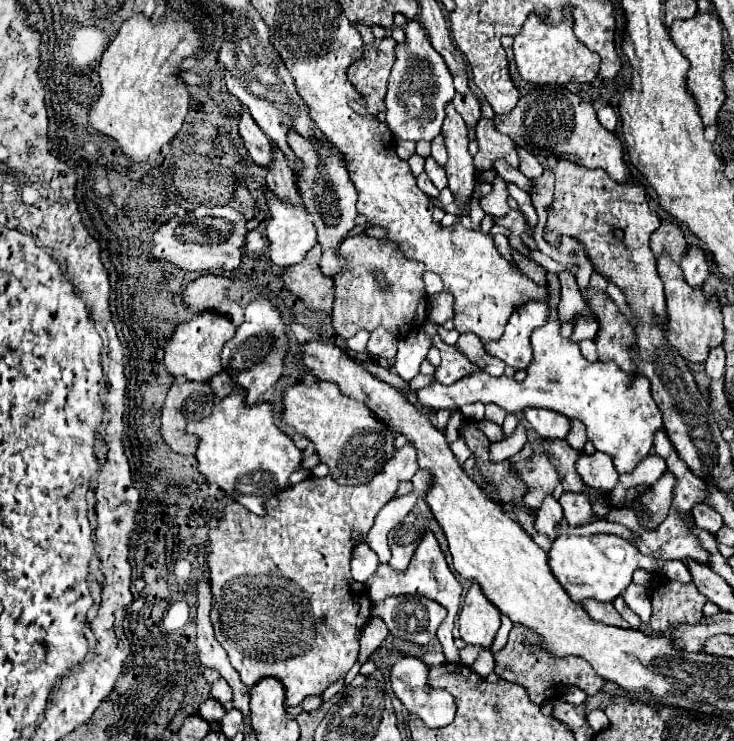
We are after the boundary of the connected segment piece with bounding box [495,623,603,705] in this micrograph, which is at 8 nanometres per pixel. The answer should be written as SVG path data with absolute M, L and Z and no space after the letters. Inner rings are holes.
M519 623L513 625L505 649L501 649L495 655L495 673L499 677L503 677L505 681L523 685L535 705L561 697L565 687L571 687L571 685L581 687L587 695L595 695L603 685L603 677L599 677L585 659L579 659L573 655L571 657L553 657L551 653L541 651L539 637L531 629L519 625Z

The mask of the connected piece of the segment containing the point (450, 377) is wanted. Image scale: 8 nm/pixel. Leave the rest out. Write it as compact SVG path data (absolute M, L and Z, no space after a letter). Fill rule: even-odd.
M427 319L427 323L423 325L427 335L431 335L433 345L441 351L441 365L435 371L435 379L443 385L451 385L451 383L463 379L463 375L471 375L471 371L479 371L479 367L475 367L475 363L471 363L461 351L455 351L455 345L447 345L439 337L437 327L439 325L431 319Z

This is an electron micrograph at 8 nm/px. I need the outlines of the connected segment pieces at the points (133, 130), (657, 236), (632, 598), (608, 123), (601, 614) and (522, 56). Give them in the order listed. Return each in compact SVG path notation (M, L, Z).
M169 9L167 15L161 15L157 23L153 23L153 17L145 17L143 13L137 13L124 21L119 27L115 43L105 49L101 65L99 65L99 77L101 77L101 97L91 109L89 123L93 129L113 137L125 153L137 161L147 161L151 157L159 155L159 149L163 149L165 143L169 143L175 135L179 125L183 125L183 119L189 113L189 89L187 83L179 79L179 65L183 59L197 55L203 49L205 35L191 25L193 21L179 9Z
M675 219L661 221L659 229L651 233L651 251L655 253L655 257L669 253L679 263L685 247L687 247L685 235L681 231L681 225Z
M631 583L629 589L625 589L625 593L623 593L625 603L639 615L643 623L647 623L649 617L651 617L649 595L651 595L651 593L649 593L647 587L641 587L641 585L635 585L635 583Z
M611 105L599 109L599 111L597 111L597 117L599 117L599 121L601 121L601 125L603 125L605 129L615 131L615 127L617 127L617 113L615 113L615 109L613 109Z
M583 599L581 605L595 621L615 625L615 627L629 627L629 623L615 611L613 603L599 603L597 599Z
M569 13L567 19L555 27L547 27L539 15L531 15L525 21L523 31L515 37L513 53L515 53L519 75L531 83L559 83L559 85L587 83L597 75L599 69L599 55L591 53L575 37Z

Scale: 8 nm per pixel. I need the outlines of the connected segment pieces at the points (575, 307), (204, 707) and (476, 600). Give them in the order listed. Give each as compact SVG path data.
M563 271L558 274L561 285L561 299L558 305L558 316L561 323L573 318L576 314L592 315L589 306L582 298L577 284L572 274L568 271Z
M209 697L205 703L201 703L199 715L201 715L203 719L207 719L209 723L213 723L213 721L221 721L221 719L223 719L225 709L223 709L223 705L221 705L217 699Z
M477 583L465 595L465 603L459 615L459 631L465 643L491 647L491 641L501 627L501 613L491 601L485 599L481 587Z

